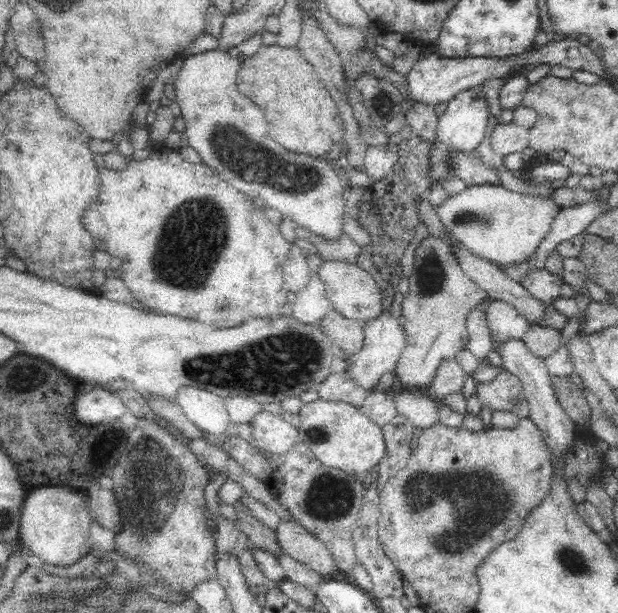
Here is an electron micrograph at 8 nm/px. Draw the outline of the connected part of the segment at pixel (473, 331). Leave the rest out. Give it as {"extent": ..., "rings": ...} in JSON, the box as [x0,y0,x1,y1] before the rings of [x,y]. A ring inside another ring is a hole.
{"extent":[466,296,494,364],"rings":[[[488,296],[480,304],[474,307],[466,316],[466,332],[468,336],[467,350],[483,364],[482,359],[488,357],[491,351],[490,331],[487,325],[487,308],[494,302],[494,298]]]}

